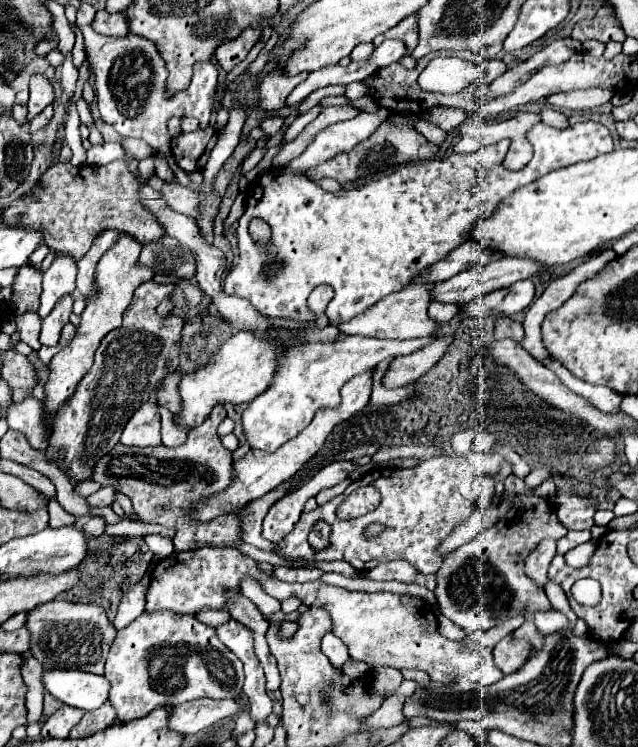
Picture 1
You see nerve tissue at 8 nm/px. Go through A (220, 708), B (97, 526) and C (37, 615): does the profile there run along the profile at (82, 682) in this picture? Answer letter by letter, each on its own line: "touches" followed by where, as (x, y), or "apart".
A: apart
B: apart
C: touches (74, 669)

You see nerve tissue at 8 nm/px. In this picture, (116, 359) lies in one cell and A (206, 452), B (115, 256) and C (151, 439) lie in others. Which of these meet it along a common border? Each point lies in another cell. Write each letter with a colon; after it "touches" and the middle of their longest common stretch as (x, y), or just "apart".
A: touches (101, 457)
B: touches (96, 350)
C: touches (134, 413)

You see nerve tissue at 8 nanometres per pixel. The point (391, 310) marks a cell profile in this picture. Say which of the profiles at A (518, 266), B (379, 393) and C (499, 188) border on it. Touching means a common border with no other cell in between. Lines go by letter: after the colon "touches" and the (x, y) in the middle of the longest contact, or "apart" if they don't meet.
A: touches (431, 292)
B: apart
C: touches (374, 305)

